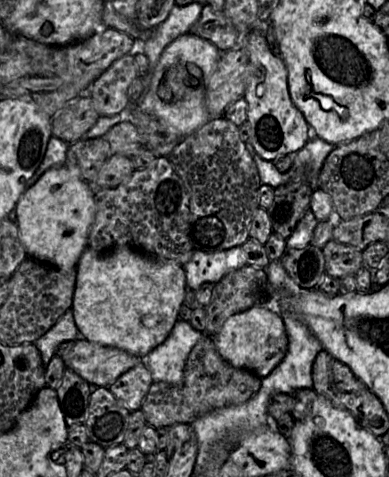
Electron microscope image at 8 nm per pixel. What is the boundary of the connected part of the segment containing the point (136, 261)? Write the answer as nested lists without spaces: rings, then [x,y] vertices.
[[[118,246],[106,253],[97,252],[90,247],[86,247],[81,254],[76,266],[76,284],[70,309],[73,312],[75,324],[82,338],[85,338],[90,342],[98,343],[100,345],[122,349],[138,357],[146,357],[146,355],[150,353],[151,350],[165,341],[165,339],[170,334],[174,324],[179,319],[178,313],[181,305],[184,303],[185,289],[186,282],[184,266],[178,264],[175,261],[157,259],[145,255],[130,246]]]

